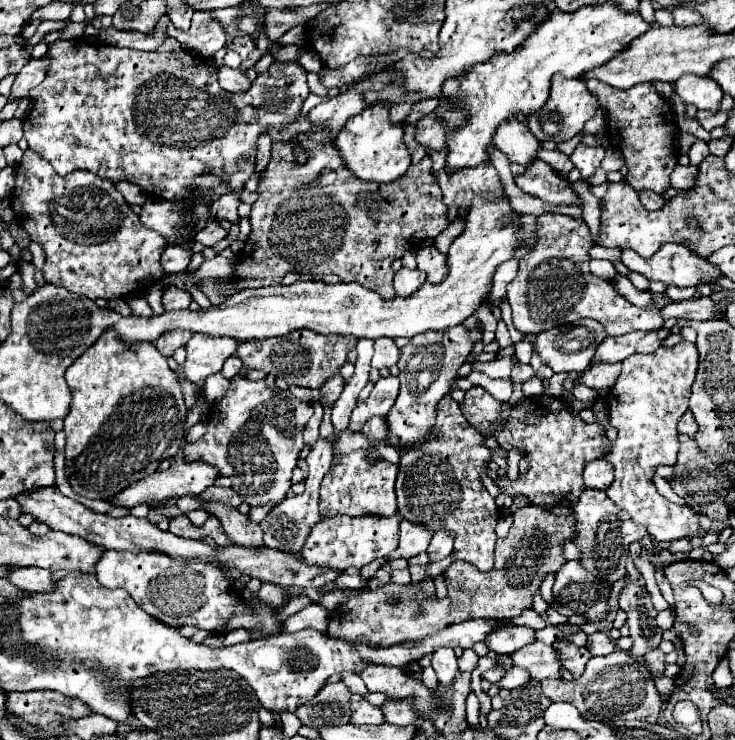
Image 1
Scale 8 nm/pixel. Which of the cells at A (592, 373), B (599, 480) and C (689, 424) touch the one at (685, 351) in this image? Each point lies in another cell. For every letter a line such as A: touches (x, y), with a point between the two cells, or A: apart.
A: touches (616, 379)
B: touches (612, 471)
C: touches (677, 422)

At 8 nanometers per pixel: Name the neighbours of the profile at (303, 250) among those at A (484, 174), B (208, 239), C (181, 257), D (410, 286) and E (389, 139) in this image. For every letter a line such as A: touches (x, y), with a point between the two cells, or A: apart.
A: touches (437, 180)
B: apart
C: apart
D: touches (392, 284)
E: touches (362, 179)

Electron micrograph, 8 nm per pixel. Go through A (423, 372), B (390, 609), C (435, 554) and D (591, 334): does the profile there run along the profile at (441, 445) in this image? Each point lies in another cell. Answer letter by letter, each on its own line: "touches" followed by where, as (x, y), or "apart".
A: touches (436, 412)
B: touches (476, 565)
C: touches (450, 534)
D: apart

